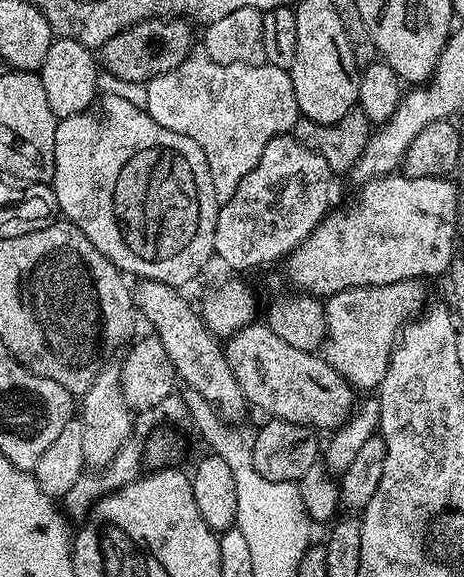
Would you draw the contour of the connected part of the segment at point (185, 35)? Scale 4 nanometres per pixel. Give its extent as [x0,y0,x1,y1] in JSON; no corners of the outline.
[98,18,193,85]

